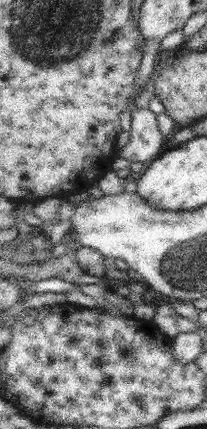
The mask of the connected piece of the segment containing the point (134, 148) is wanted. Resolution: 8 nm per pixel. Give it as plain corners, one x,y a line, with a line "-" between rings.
147,108
132,111
131,139
118,156
130,162
141,162
148,165
162,153
162,146
167,137
160,134
156,114

